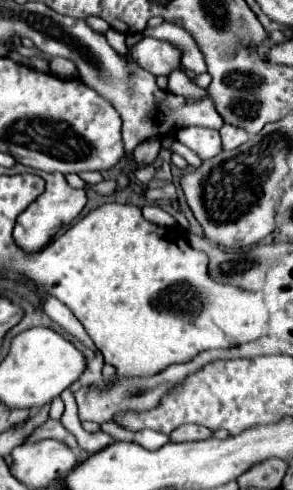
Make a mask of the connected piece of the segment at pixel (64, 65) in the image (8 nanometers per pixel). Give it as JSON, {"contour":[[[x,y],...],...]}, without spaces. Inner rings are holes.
{"contour":[[[51,58],[49,60],[49,68],[53,74],[61,76],[61,78],[77,78],[77,68],[73,66],[71,60],[65,58]]]}

